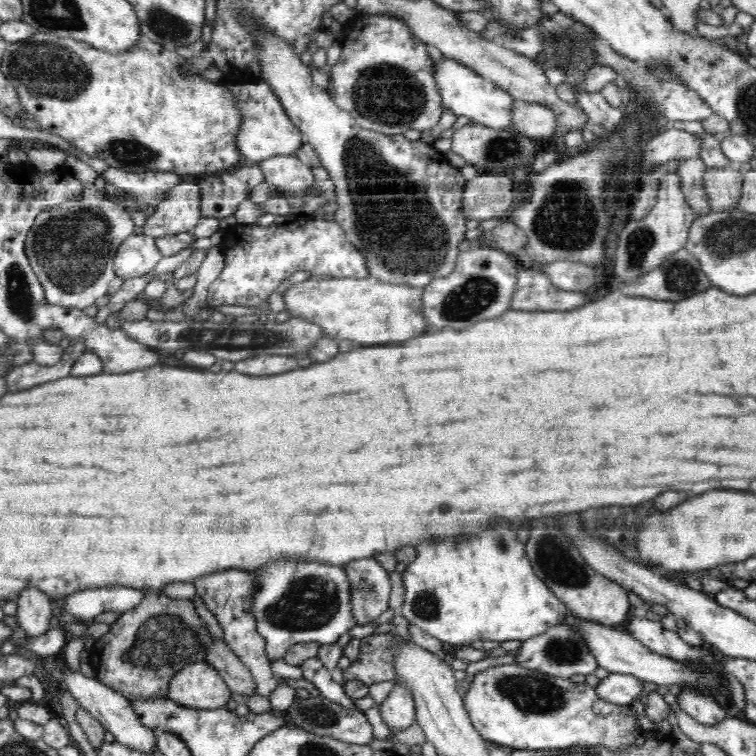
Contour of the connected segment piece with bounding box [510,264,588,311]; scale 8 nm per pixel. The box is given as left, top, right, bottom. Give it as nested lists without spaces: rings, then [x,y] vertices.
[[[521,264],[516,280],[516,292],[510,309],[525,311],[572,310],[585,305],[586,294],[560,290],[541,270]]]

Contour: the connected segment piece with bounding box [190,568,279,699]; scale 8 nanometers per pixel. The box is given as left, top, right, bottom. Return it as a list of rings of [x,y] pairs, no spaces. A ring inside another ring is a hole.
[[[230,568],[230,570],[214,572],[214,574],[190,580],[190,582],[194,584],[197,595],[202,598],[207,608],[217,618],[224,633],[225,643],[251,673],[257,687],[256,694],[270,699],[270,695],[279,686],[279,683],[272,673],[270,659],[265,653],[266,642],[257,631],[256,617],[250,610],[254,592],[252,590],[253,572],[242,572],[238,568]]]

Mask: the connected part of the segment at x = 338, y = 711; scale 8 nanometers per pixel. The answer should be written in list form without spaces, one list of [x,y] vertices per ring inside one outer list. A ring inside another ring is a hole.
[[[295,694],[294,704],[287,710],[285,718],[287,723],[294,727],[302,728],[319,736],[334,738],[344,743],[369,745],[375,739],[373,727],[369,724],[364,712],[346,709],[324,696],[310,696],[308,700],[303,700]],[[298,700],[300,703],[296,704]]]

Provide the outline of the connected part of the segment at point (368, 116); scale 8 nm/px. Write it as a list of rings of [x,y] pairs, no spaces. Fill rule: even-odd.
[[[355,13],[344,24],[345,36],[340,44],[342,52],[336,64],[328,69],[332,100],[352,115],[355,123],[362,128],[384,133],[385,135],[403,135],[407,130],[430,130],[439,123],[445,106],[436,90],[433,78],[435,64],[422,42],[404,21],[390,15],[370,15]]]

